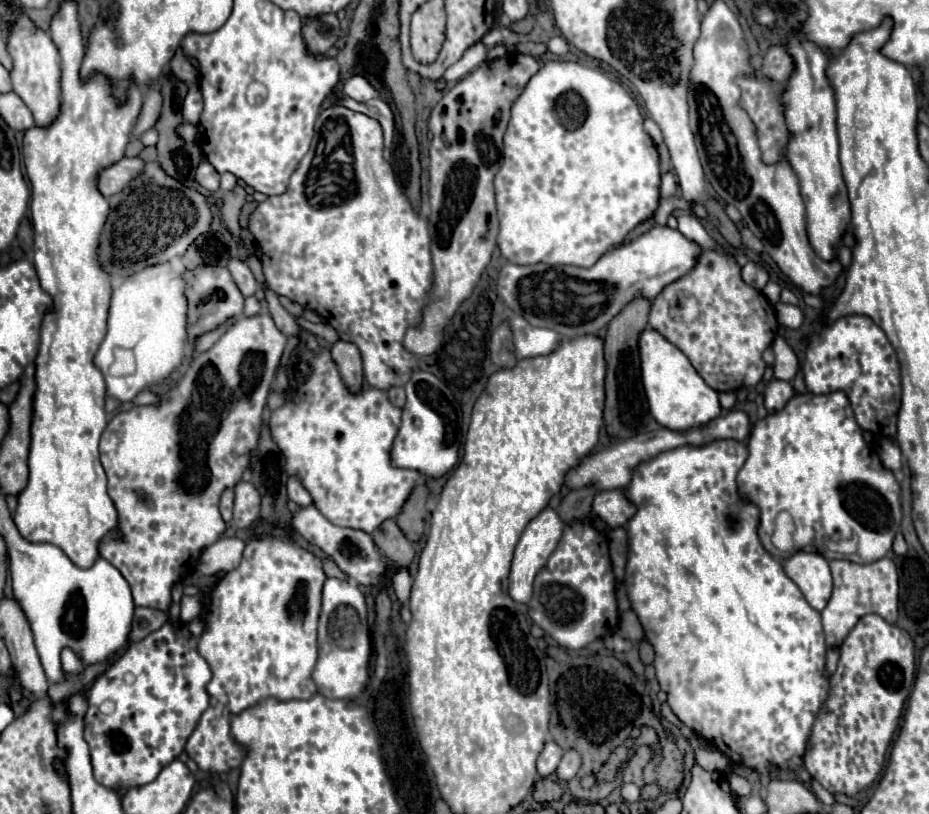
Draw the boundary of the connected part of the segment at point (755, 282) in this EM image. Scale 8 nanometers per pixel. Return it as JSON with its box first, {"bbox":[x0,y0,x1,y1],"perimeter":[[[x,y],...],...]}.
{"bbox":[742,261,768,289],"perimeter":[[[748,261],[744,267],[742,267],[742,277],[748,285],[752,285],[754,289],[762,289],[766,283],[768,283],[768,273],[762,265],[754,263],[754,261]]]}

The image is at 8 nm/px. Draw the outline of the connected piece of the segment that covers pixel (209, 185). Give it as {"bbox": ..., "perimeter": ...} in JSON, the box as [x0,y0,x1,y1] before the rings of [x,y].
{"bbox":[196,161,220,191],"perimeter":[[[202,161],[196,169],[196,181],[208,189],[208,191],[216,191],[220,187],[220,175],[216,173],[216,169],[212,169],[212,165],[208,161]]]}

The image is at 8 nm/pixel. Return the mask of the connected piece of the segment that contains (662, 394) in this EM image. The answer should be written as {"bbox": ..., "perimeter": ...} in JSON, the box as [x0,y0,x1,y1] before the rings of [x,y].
{"bbox":[640,329,722,433],"perimeter":[[[646,329],[640,337],[640,361],[642,361],[642,385],[648,397],[652,417],[670,431],[686,433],[692,427],[702,427],[720,417],[722,407],[718,391],[714,391],[692,367],[688,357],[666,341],[658,331]]]}

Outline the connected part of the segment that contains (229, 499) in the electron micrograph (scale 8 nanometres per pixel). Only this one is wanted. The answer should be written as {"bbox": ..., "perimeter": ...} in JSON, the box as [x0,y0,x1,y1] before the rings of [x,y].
{"bbox":[220,489,234,523],"perimeter":[[[224,489],[222,497],[220,497],[220,513],[222,513],[222,519],[226,523],[232,521],[232,505],[234,505],[234,491],[232,489]]]}

